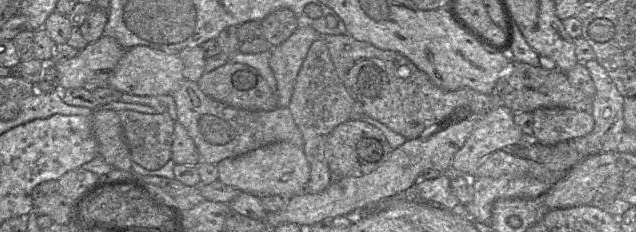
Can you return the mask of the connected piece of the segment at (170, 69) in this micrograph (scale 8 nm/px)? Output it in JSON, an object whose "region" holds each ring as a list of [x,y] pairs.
{"region":[[[134,46],[125,51],[109,78],[109,86],[122,93],[137,96],[171,94],[184,80],[183,63],[177,54],[169,54],[147,46]]]}

